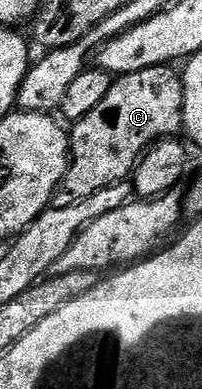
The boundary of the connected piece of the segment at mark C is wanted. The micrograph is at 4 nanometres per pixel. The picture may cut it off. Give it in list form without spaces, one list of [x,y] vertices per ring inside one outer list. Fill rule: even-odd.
[[[166,64],[120,75],[111,84],[111,92],[107,92],[107,97],[92,112],[87,112],[87,116],[83,116],[83,120],[72,123],[69,134],[71,159],[69,171],[65,173],[64,192],[54,194],[53,206],[74,206],[76,202],[87,196],[95,196],[95,192],[99,192],[103,188],[126,181],[136,170],[142,154],[150,146],[158,140],[169,140],[182,133],[185,125],[183,120],[183,83],[181,83],[181,74],[173,70],[176,69],[172,65]]]

